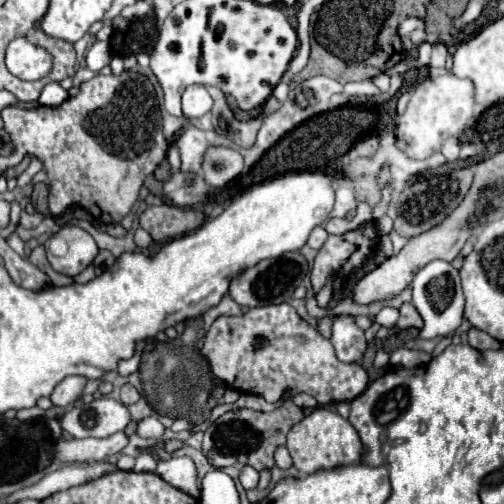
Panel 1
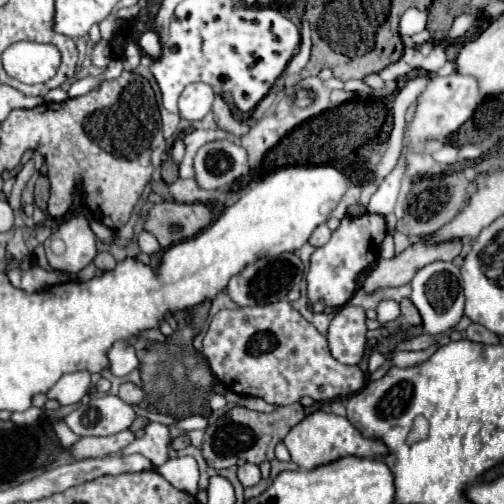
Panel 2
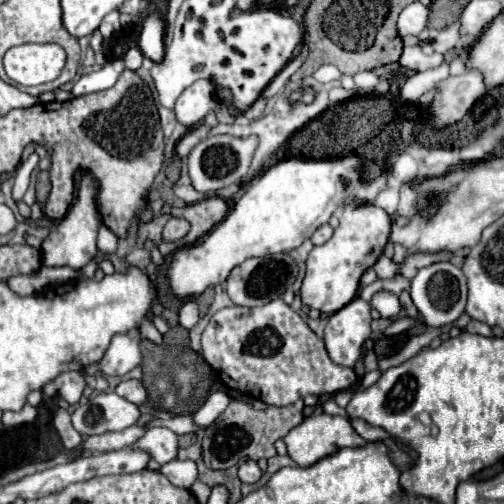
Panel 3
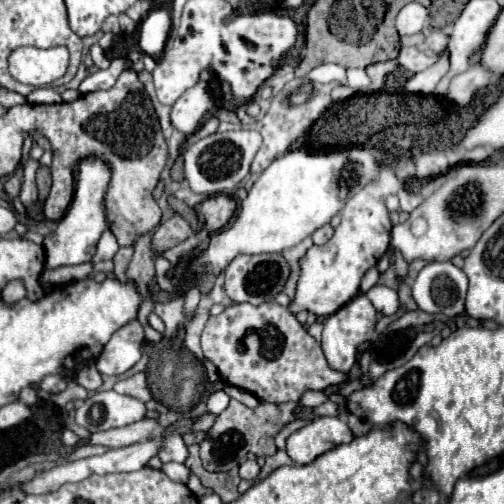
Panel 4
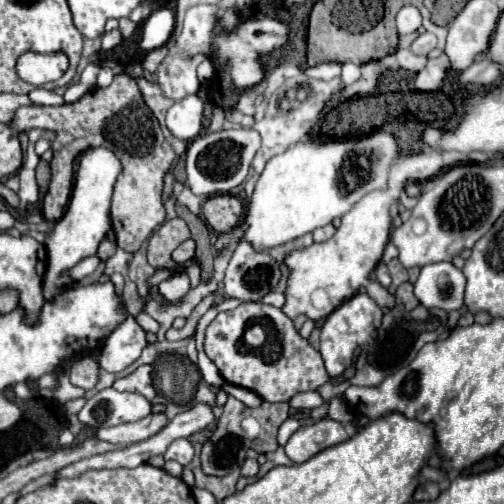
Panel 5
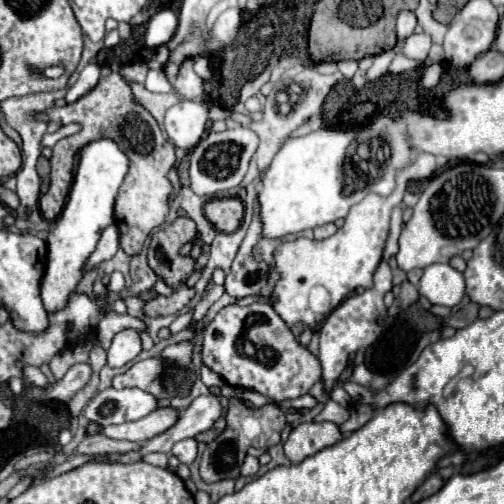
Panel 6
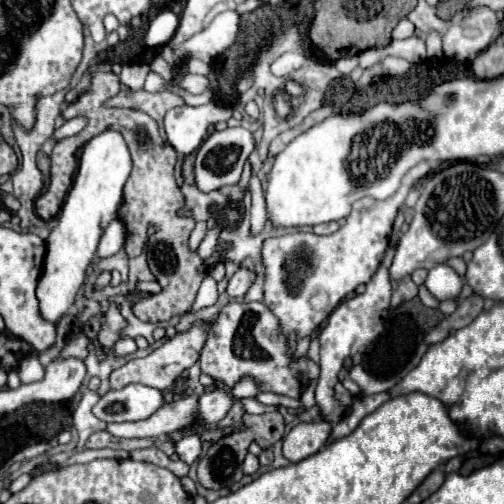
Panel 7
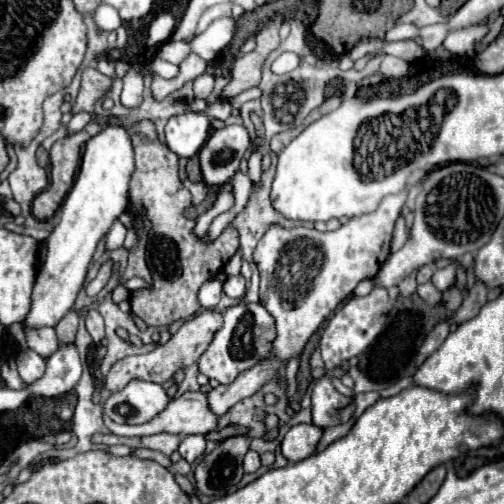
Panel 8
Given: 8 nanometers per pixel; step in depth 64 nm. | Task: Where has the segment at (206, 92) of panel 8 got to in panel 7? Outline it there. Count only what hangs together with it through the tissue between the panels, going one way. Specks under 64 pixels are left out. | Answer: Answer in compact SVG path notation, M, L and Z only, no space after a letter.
M186 74L184 78L182 78L182 82L180 82L180 86L184 88L184 90L188 90L190 94L202 94L202 92L206 92L208 90L208 80L206 80L206 76L194 76L194 74Z

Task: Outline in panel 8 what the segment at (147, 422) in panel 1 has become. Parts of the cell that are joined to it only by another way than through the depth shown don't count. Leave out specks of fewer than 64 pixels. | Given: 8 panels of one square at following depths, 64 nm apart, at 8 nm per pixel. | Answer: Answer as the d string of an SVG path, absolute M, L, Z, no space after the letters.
M200 434L184 436L184 440L182 440L180 448L178 448L178 452L182 454L182 458L188 460L190 464L192 464L196 458L200 458L200 456L204 454L204 450L206 450L206 438L200 436Z

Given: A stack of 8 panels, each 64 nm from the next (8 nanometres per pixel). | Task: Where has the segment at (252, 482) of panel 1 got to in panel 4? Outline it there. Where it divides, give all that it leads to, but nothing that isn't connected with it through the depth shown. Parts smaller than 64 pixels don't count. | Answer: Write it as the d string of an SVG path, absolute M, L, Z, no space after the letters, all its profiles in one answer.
M246 460L242 466L240 466L240 478L244 480L256 480L258 478L258 472L260 472L260 466L256 464L256 460Z

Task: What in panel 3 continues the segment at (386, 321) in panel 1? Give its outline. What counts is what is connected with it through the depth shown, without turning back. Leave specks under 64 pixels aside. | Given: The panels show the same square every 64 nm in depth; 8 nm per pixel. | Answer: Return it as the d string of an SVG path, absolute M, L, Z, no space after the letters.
M380 292L376 294L376 298L370 302L372 308L376 308L380 312L382 318L396 318L400 312L400 304L398 304L398 296L392 292Z

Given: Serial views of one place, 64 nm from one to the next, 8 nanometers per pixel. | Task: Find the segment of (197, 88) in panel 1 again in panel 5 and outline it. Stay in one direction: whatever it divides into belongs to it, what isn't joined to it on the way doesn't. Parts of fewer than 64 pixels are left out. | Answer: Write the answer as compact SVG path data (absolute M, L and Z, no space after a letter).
M188 96L170 106L166 114L166 126L170 134L178 140L192 142L202 132L204 122L204 102L200 96Z

